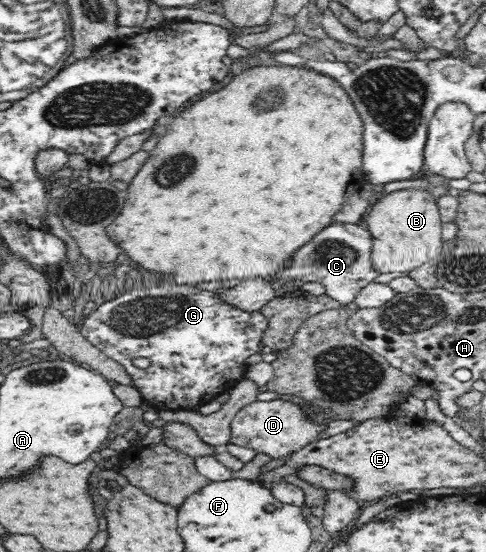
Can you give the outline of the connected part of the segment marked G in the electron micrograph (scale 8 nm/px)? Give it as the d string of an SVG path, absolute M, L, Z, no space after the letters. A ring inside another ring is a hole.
M168 281L160 285L154 285L154 287L127 287L123 291L114 291L110 294L103 305L100 305L92 317L84 323L84 329L82 329L82 335L92 344L95 345L102 353L105 353L106 357L111 360L116 361L124 368L127 373L127 377L131 381L131 385L134 386L140 397L142 397L142 403L146 403L157 410L163 409L164 411L192 411L210 403L213 399L222 398L224 394L228 394L229 391L240 383L240 380L246 377L246 371L248 371L248 357L256 355L256 353L261 353L261 348L263 347L264 335L269 327L268 318L260 310L242 310L238 305L230 303L223 297L222 291L208 291L208 289L200 289L198 284L192 285L178 285L174 283L169 283ZM137 357L147 357L150 359L151 364L145 369L138 368L134 366L134 359Z

